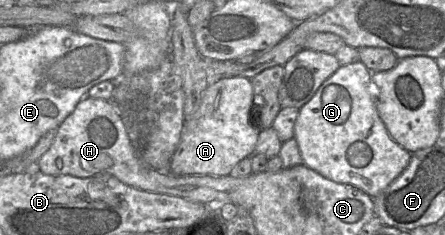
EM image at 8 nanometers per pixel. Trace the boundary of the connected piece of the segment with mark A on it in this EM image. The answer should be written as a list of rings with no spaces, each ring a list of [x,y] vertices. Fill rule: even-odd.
[[[212,79],[198,110],[184,121],[180,142],[169,163],[169,173],[176,176],[227,176],[240,161],[255,154],[259,132],[254,120],[251,79]]]

